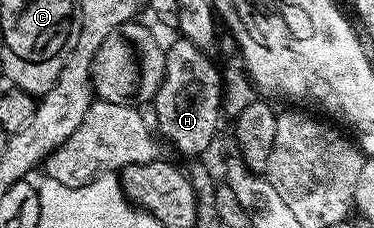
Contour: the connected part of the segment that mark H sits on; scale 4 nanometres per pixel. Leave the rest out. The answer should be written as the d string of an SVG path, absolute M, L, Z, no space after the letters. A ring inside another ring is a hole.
M176 38L171 45L168 44L166 48L166 56L165 56L165 78L161 80L160 90L157 91L157 94L154 95L154 99L152 101L152 109L154 108L154 116L156 118L156 122L158 124L157 131L159 135L161 134L173 144L173 146L182 154L186 156L194 156L190 158L196 158L198 154L204 153L210 146L218 128L218 122L220 118L222 119L222 98L224 95L224 85L222 83L222 75L218 66L209 59L210 56L203 50L196 47L191 41L185 40L183 38Z

